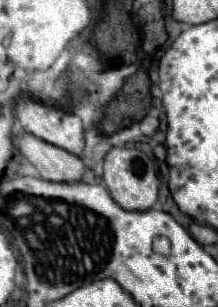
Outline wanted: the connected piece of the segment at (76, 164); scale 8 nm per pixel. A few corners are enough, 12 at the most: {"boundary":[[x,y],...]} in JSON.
{"boundary":[[22,134],[16,146],[44,180],[82,182],[86,164]]}

